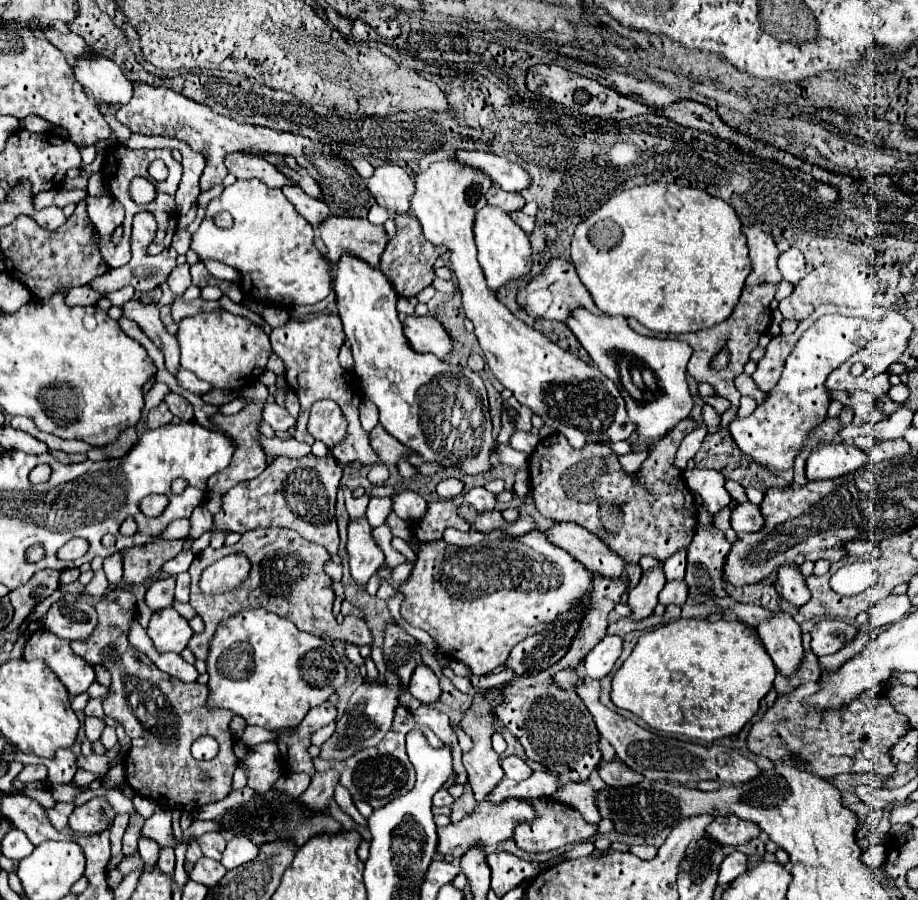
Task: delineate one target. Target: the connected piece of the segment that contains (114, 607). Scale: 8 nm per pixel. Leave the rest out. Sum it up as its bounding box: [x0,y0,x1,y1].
[70,588,238,812]

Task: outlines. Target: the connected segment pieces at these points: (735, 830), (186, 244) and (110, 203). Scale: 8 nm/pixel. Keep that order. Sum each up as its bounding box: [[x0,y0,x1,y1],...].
[[706,814,760,846],[172,230,192,254],[86,194,124,236]]

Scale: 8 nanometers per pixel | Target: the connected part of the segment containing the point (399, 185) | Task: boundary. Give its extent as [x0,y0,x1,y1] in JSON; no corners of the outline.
[366,164,414,214]

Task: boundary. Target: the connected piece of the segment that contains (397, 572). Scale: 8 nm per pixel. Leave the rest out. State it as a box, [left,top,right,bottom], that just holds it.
[392,562,412,586]

